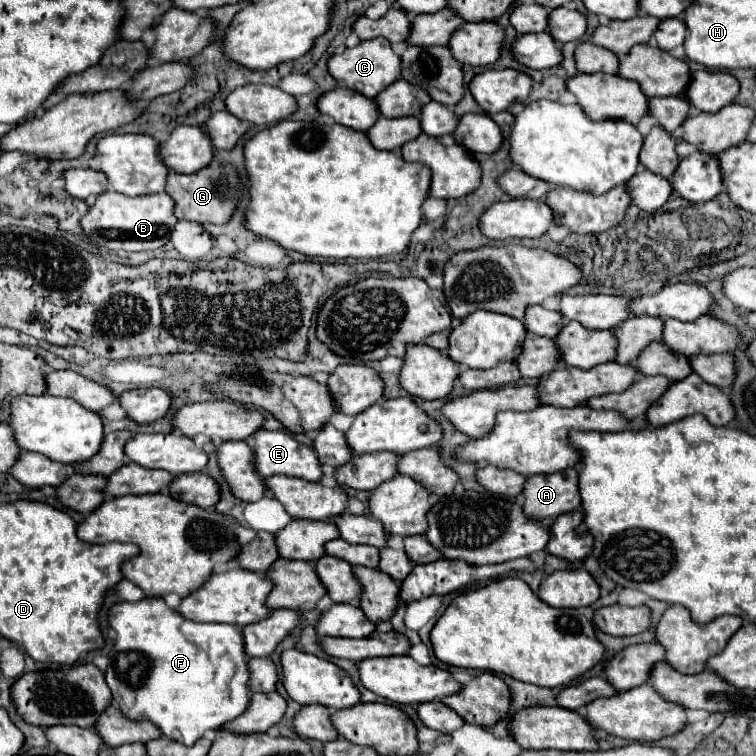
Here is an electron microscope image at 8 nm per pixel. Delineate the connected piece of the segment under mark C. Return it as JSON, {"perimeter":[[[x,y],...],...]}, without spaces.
{"perimeter":[[[379,37],[379,39],[361,41],[359,45],[329,57],[327,69],[337,81],[343,81],[347,89],[357,91],[357,93],[373,99],[377,93],[381,93],[387,85],[391,85],[397,79],[397,75],[399,75],[399,57],[393,53],[391,43],[383,37]]]}

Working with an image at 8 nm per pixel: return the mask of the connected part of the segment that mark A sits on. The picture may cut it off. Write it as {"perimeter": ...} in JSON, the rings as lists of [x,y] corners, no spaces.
{"perimeter":[[[565,469],[551,475],[533,475],[527,479],[523,495],[523,509],[529,517],[549,519],[577,511],[581,507],[579,473],[577,469]]]}

